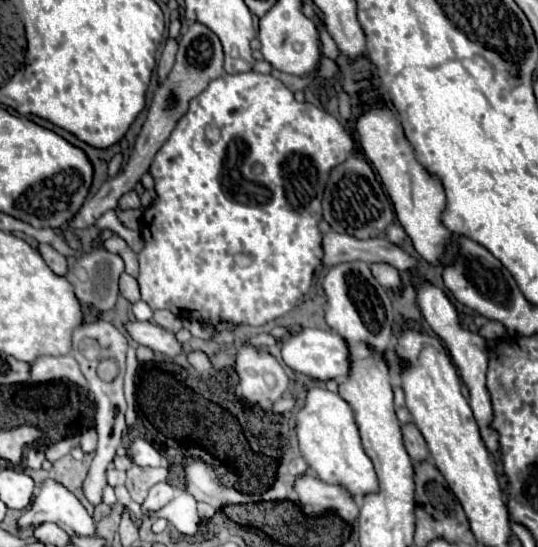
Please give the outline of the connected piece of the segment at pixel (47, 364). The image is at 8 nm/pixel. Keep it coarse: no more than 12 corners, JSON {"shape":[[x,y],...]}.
{"shape":[[39,356],[31,382],[69,380],[85,388],[73,356]]}

